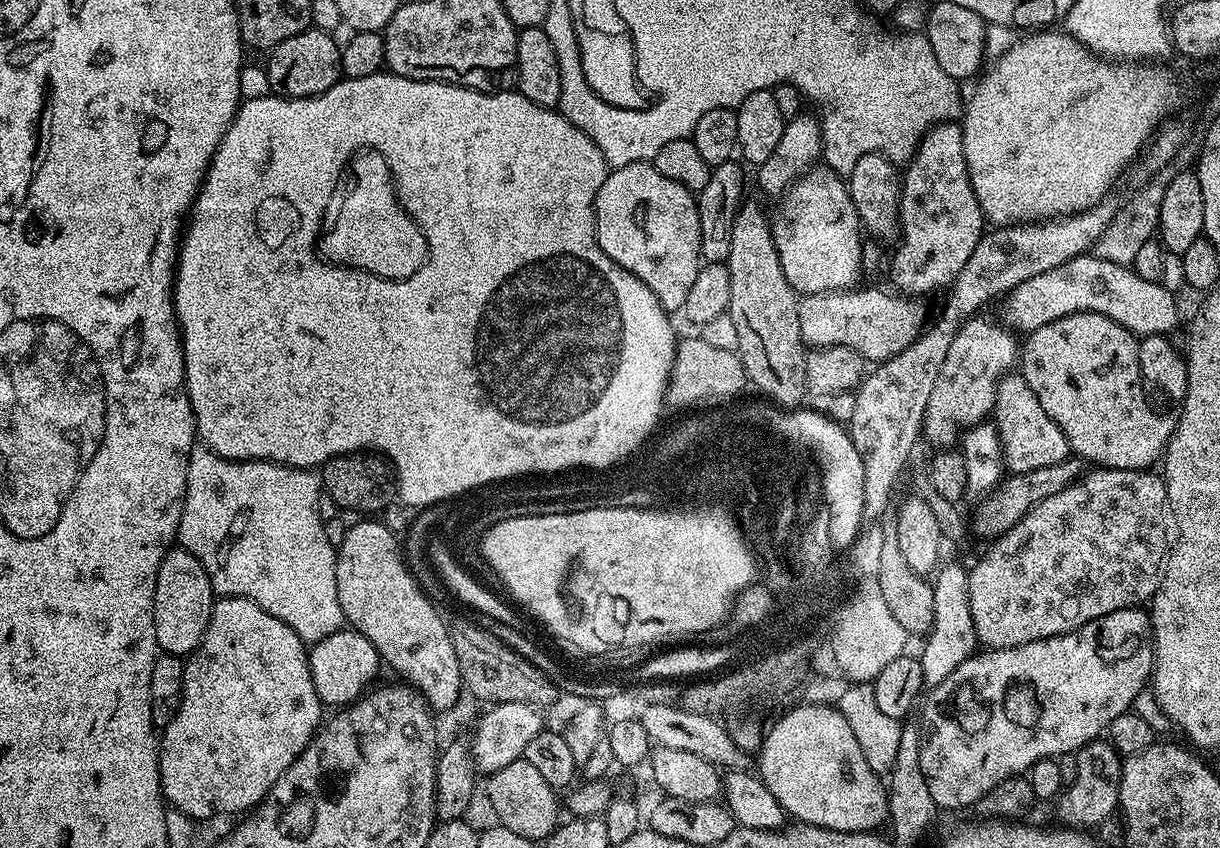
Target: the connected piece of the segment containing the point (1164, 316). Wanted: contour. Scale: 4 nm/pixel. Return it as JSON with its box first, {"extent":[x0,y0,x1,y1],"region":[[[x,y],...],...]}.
{"extent":[1002,254,1180,338],"region":[[[1083,254],[1062,262],[1062,266],[1054,266],[1054,270],[1046,270],[1046,274],[1034,274],[1034,278],[1026,278],[1026,282],[1008,292],[1008,309],[1002,320],[1009,329],[1027,334],[1075,312],[1097,312],[1118,322],[1137,338],[1163,336],[1172,334],[1180,320],[1180,308],[1172,296],[1175,296],[1173,289],[1164,287],[1163,283],[1146,282],[1146,278],[1133,272],[1129,265],[1106,262],[1106,258],[1098,258],[1095,254]]]}

